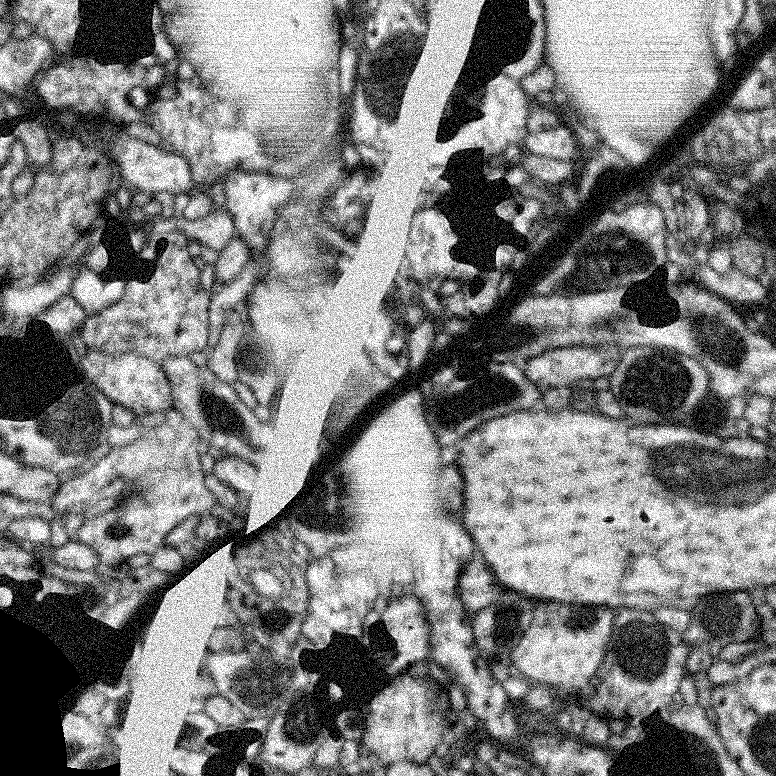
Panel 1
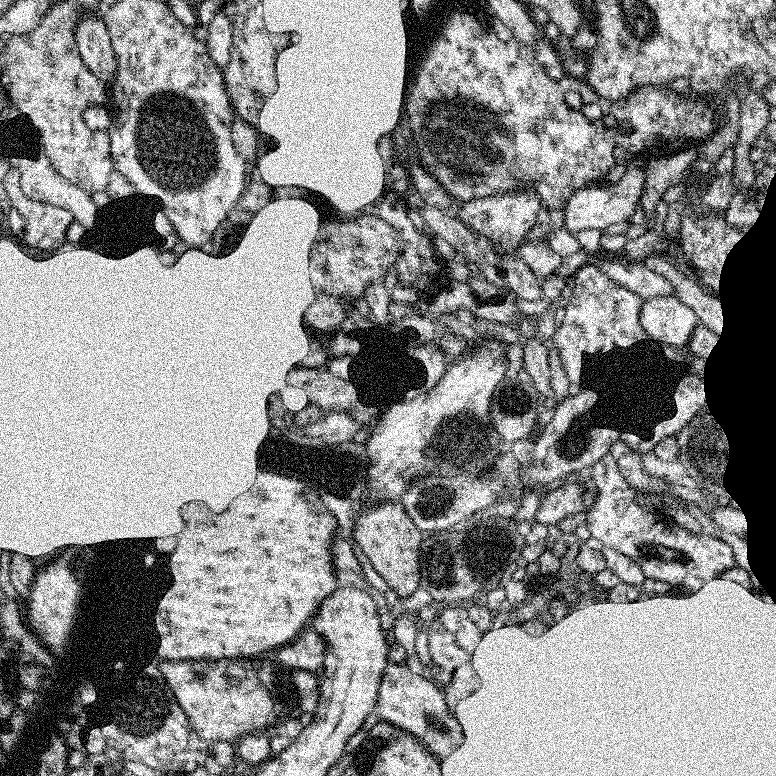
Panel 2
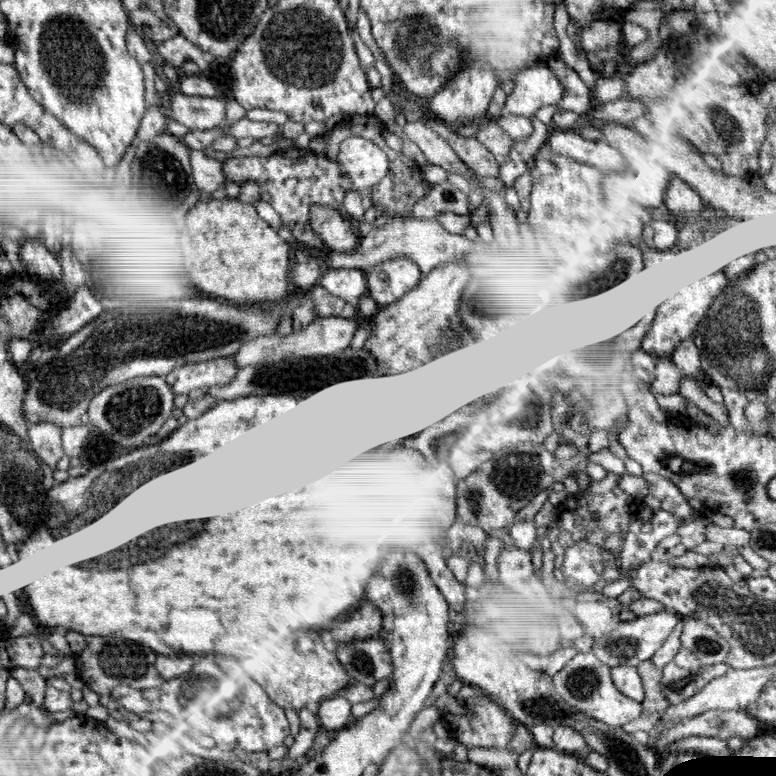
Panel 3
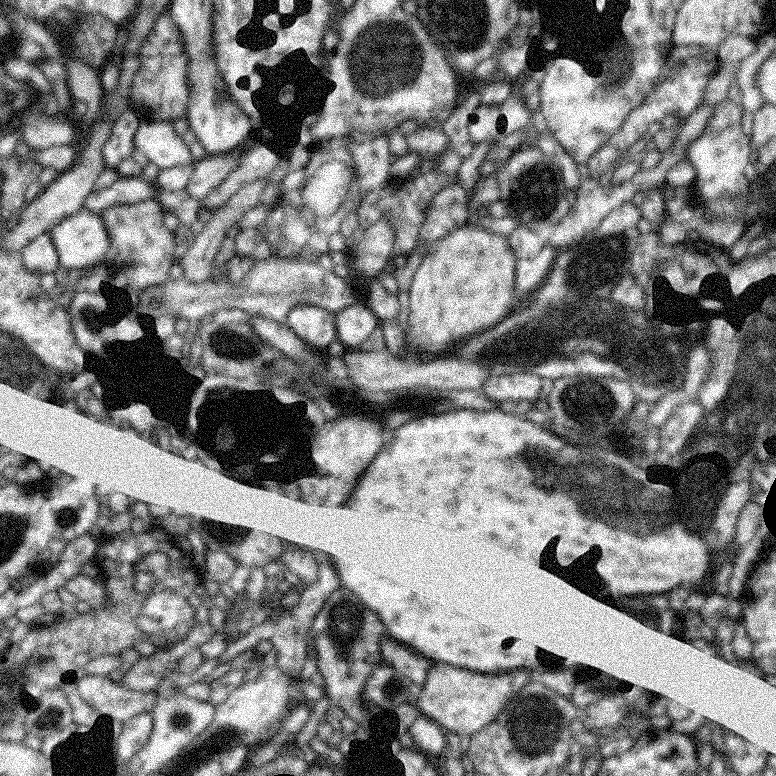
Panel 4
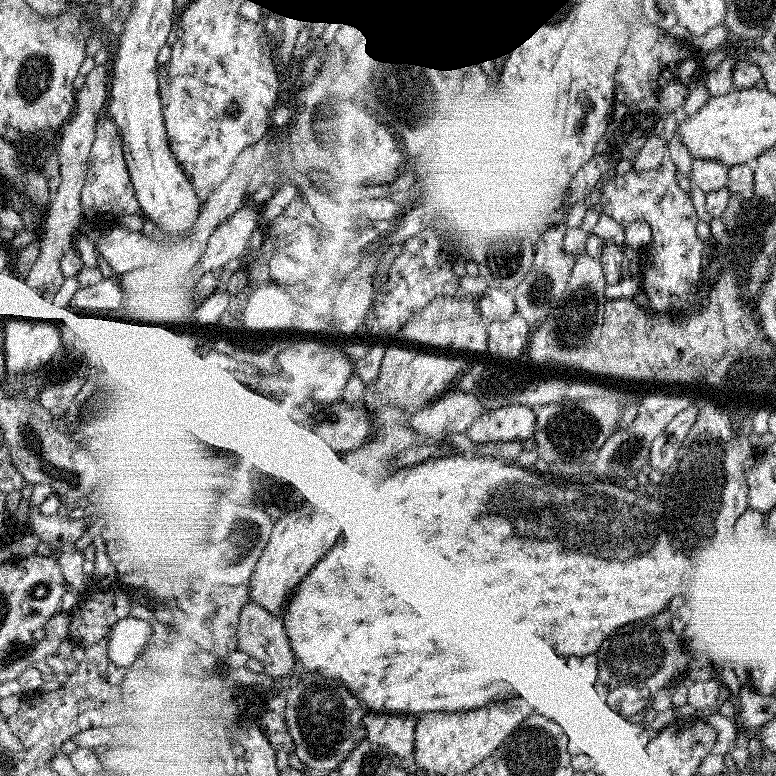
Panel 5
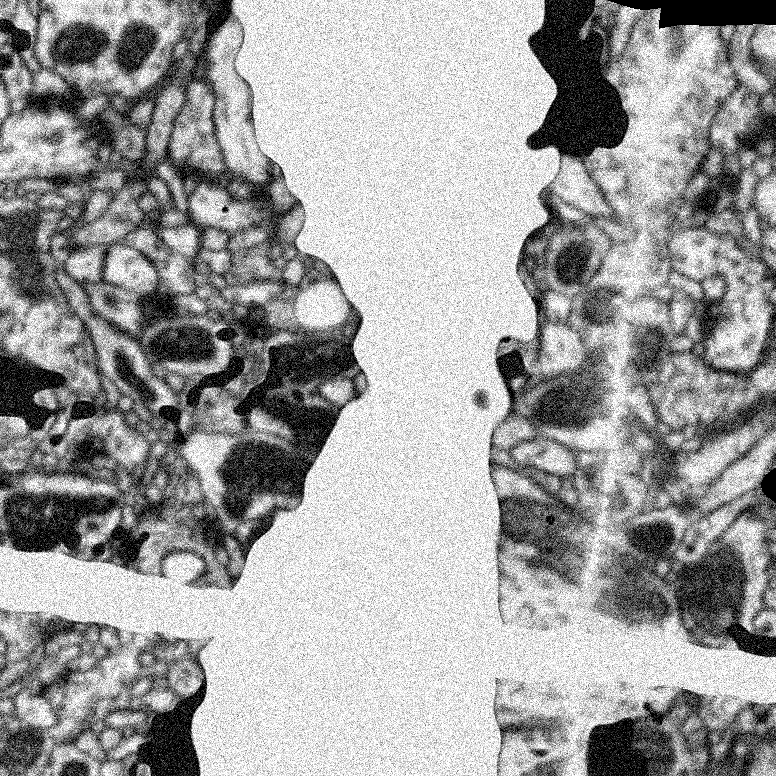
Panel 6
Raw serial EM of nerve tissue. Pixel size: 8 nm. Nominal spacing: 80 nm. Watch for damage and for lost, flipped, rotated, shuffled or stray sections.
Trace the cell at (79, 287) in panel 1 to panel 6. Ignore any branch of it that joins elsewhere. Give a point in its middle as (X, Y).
(126, 267)

